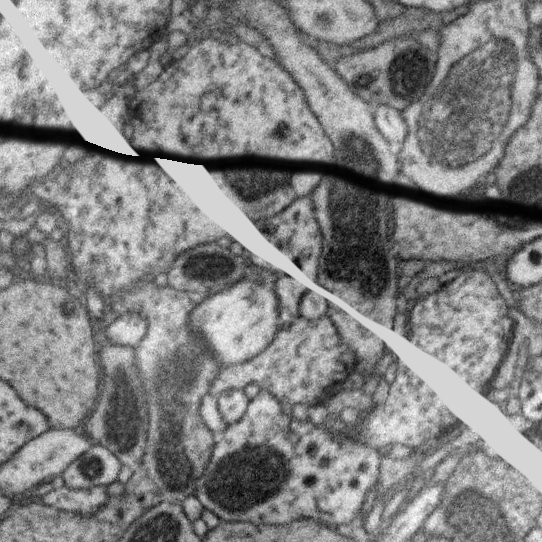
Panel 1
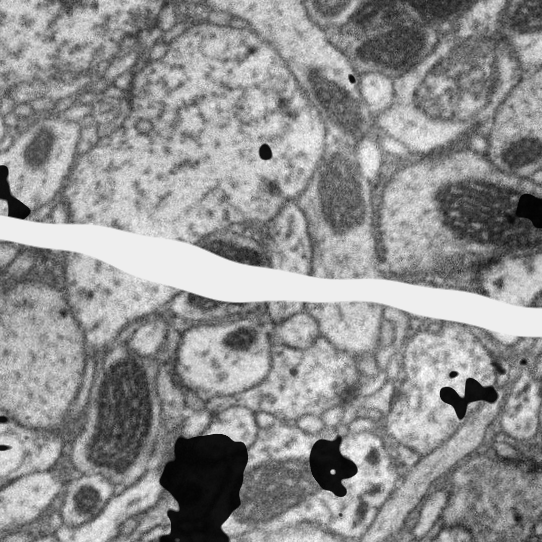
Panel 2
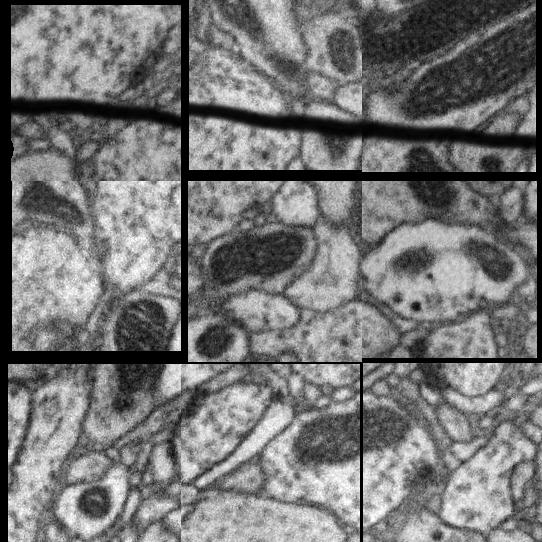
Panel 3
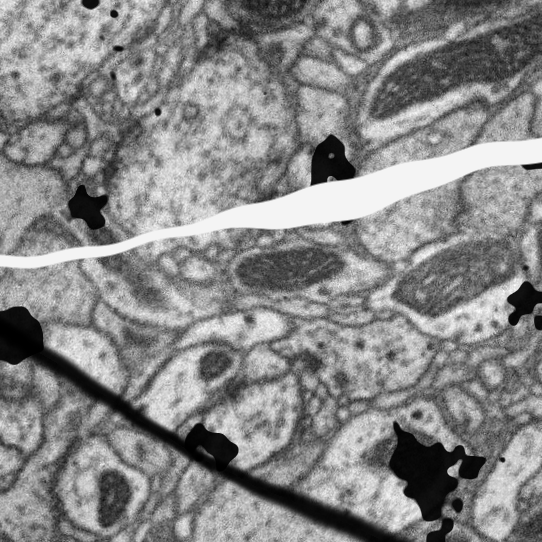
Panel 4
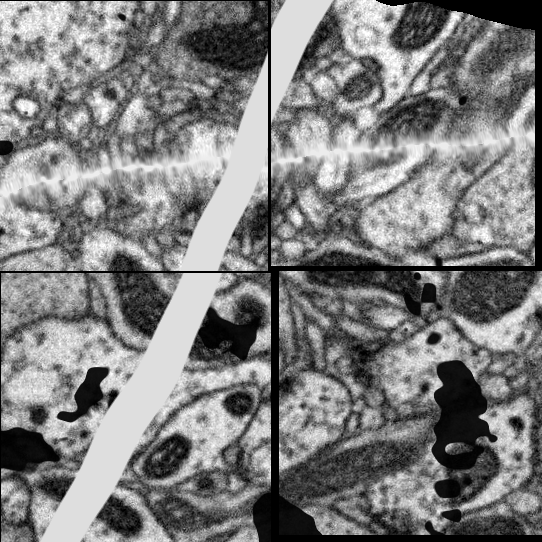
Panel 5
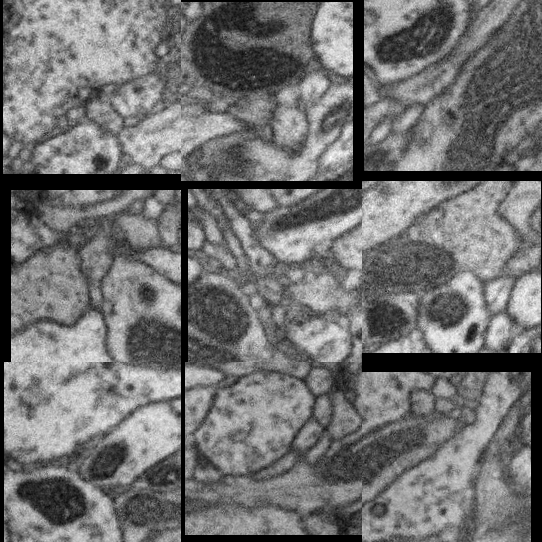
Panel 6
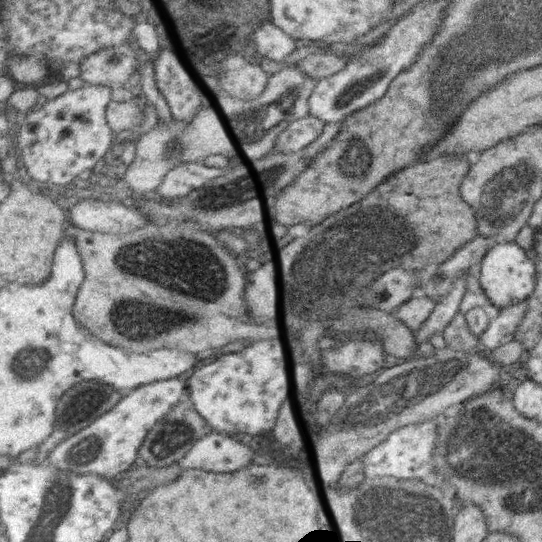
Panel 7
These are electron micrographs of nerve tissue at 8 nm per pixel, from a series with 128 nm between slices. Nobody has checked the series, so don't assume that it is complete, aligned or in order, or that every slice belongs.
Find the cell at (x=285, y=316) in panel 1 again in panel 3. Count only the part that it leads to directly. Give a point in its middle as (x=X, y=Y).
(x=297, y=204)

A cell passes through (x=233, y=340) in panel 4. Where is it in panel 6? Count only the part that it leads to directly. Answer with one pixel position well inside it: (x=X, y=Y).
(x=44, y=388)

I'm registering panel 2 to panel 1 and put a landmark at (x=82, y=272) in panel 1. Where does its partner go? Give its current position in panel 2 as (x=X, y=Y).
(x=84, y=294)

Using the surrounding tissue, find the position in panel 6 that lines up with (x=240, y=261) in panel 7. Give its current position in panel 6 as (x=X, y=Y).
(x=258, y=303)

